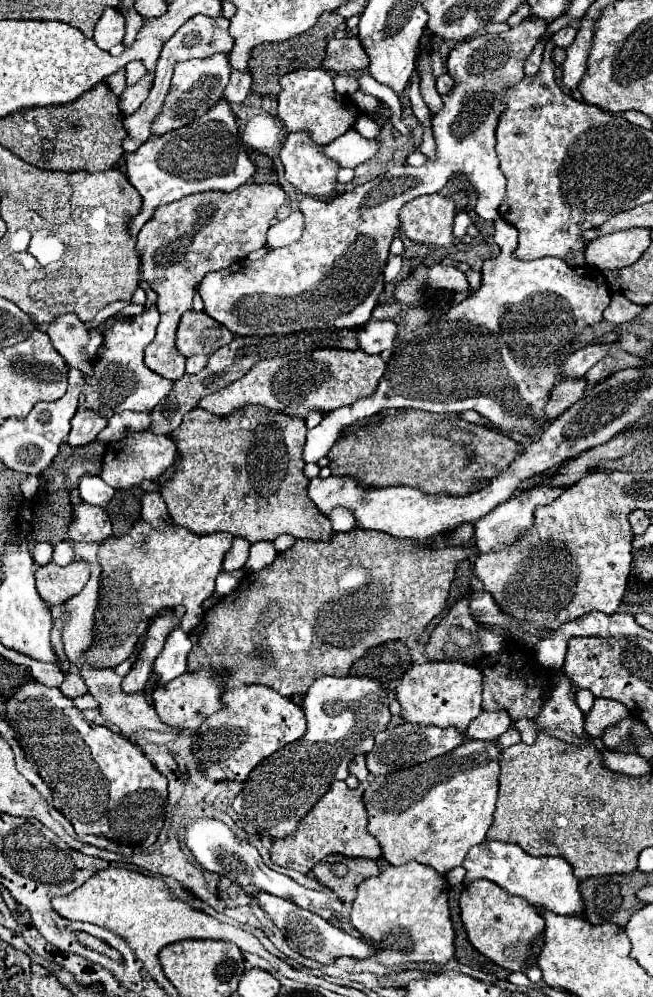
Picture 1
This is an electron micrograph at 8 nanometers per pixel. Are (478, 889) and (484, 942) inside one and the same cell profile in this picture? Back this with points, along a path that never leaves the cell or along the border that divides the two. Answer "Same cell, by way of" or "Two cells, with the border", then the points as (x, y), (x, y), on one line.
Same cell, by way of (480, 942)

